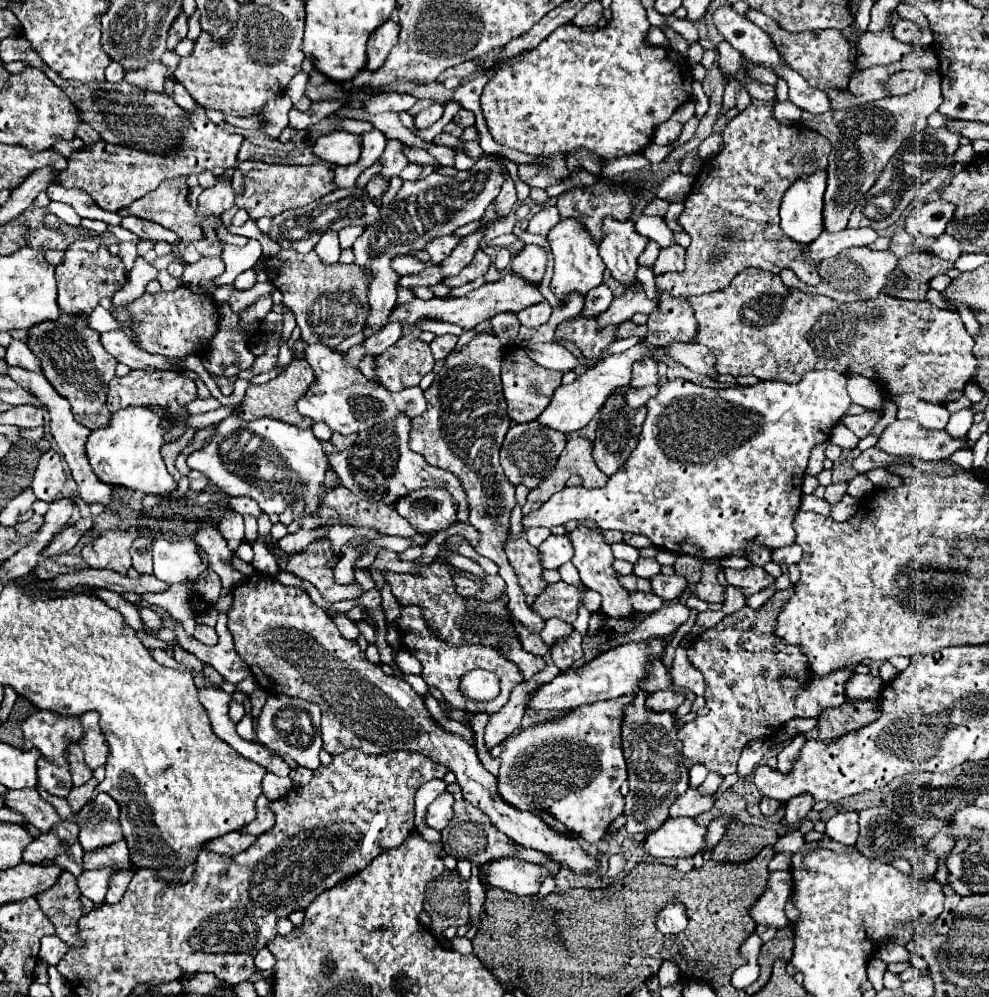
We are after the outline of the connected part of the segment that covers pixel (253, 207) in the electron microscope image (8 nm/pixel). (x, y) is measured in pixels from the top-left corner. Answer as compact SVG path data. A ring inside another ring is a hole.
M246 160L239 162L239 167L234 171L232 184L236 188L236 206L244 208L252 220L258 220L262 216L274 218L284 210L308 206L310 202L334 190L332 178L334 170L322 162L312 166L284 166L266 164L262 160Z

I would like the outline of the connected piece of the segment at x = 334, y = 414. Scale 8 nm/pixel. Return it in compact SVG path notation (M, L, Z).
M310 344L310 346L306 346L304 358L312 366L312 370L316 374L316 382L298 400L298 404L296 404L298 412L302 416L312 418L314 422L324 420L334 432L350 436L350 434L358 434L362 430L368 430L378 422L394 420L400 414L414 420L426 412L426 400L424 400L424 392L420 390L420 386L390 392L384 386L368 380L362 372L350 370L348 366L344 366L342 354L330 350L328 346Z

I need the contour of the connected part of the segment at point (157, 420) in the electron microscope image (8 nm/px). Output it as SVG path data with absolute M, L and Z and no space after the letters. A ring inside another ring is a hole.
M138 406L114 412L108 426L94 430L86 442L86 454L98 478L102 478L102 482L120 484L144 494L172 496L178 490L178 484L170 476L162 458L162 446L166 444L166 428L162 422L164 420L160 416Z

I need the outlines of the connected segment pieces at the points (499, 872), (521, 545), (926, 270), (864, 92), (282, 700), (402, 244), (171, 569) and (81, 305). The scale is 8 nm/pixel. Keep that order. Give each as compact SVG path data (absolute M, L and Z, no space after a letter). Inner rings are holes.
M504 858L504 860L496 860L488 868L488 882L492 886L514 892L518 896L528 896L528 894L536 894L542 882L550 876L556 876L560 868L562 866L558 862L530 864L518 858Z
M522 532L518 538L510 538L504 546L504 552L518 576L518 582L530 606L534 596L542 592L542 588L546 588L546 582L540 580L540 574L544 570L542 554L526 540L526 532Z
M908 254L900 258L898 270L890 274L884 294L904 300L926 300L930 280L938 274L946 274L954 264L938 258L936 254Z
M748 10L746 18L752 20L756 26L760 26L774 42L776 50L788 60L788 64L792 66L792 70L800 72L812 86L816 88L826 88L826 94L830 94L830 106L832 110L850 110L854 106L866 104L866 102L874 102L880 98L890 96L888 92L888 80L892 74L900 72L900 70L932 70L938 68L938 60L936 56L928 54L928 52L912 52L908 54L908 58L898 60L894 64L886 64L886 66L872 66L872 68L858 68L856 66L856 58L850 56L850 42L840 34L840 32L828 32L828 30L806 30L800 34L782 30L778 26L778 22L758 10Z
M270 694L256 722L256 740L274 752L284 752L292 756L298 766L316 770L320 766L318 752L322 748L320 708L302 698L292 698L286 694Z
M482 154L480 158L476 158L476 164L466 170L466 172L458 172L456 176L444 176L440 186L434 186L434 172L422 180L408 180L402 184L400 192L394 196L394 200L390 204L380 204L380 218L374 226L366 228L362 232L362 236L354 242L352 250L354 250L354 264L358 266L366 266L368 270L372 270L374 274L374 282L370 284L370 306L372 306L372 314L370 314L370 322L366 324L366 328L370 328L370 334L378 332L386 322L388 322L388 314L394 310L396 306L396 286L398 286L398 274L394 274L394 270L390 270L390 258L398 256L398 254L410 254L412 250L422 250L422 246L434 238L434 236L446 236L452 234L456 228L470 224L474 220L480 220L486 206L500 194L502 184L506 182L506 158L498 156L498 154Z
M158 538L152 546L152 557L153 573L168 584L194 580L210 568L208 554L192 538L178 542Z
M76 240L68 246L64 260L56 266L58 282L58 306L64 312L92 312L102 298L112 298L124 286L124 262L120 256L112 256L106 246L94 240Z

